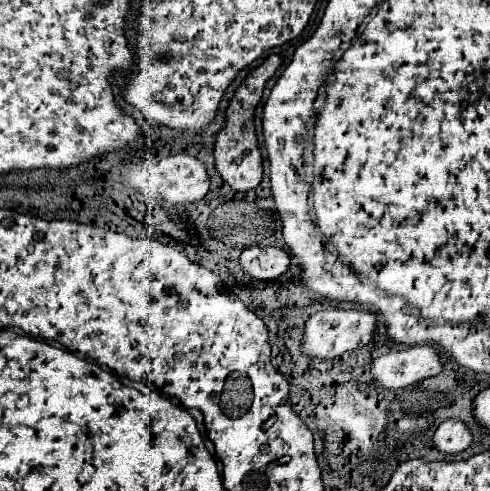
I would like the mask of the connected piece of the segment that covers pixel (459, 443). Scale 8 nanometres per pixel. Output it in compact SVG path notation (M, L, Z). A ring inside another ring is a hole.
M449 419L437 427L433 443L441 453L461 453L471 445L471 431L461 421Z

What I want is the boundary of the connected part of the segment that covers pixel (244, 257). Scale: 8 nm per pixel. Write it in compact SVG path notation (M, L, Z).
M247 247L239 255L239 265L257 281L273 281L289 267L289 255L279 247Z

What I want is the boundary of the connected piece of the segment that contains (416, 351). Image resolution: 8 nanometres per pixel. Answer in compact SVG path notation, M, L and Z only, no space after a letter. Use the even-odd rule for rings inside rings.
M429 345L395 349L371 361L373 379L387 389L401 389L441 373L439 355Z

